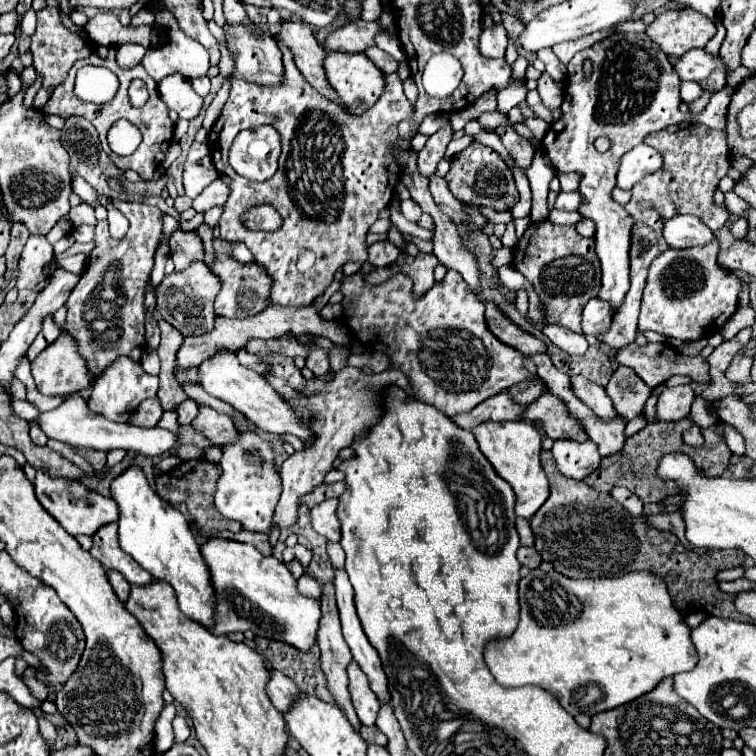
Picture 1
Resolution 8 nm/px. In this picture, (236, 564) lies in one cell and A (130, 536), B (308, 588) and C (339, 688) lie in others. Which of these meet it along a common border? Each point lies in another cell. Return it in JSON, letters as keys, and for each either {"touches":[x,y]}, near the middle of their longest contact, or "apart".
{"A":{"touches":[212,584]},"B":{"touches":[303,594]},"C":{"touches":[319,621]}}

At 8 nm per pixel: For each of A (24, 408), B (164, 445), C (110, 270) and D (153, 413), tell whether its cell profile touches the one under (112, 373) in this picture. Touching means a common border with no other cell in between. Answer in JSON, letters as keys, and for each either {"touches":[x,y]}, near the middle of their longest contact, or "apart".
{"A":"apart","B":{"touches":[103,415]},"C":{"touches":[115,360]},"D":{"touches":[139,404]}}

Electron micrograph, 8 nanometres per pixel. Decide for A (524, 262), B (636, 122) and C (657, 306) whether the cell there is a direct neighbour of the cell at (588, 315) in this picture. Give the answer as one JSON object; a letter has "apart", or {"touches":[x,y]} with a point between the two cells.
{"A":{"touches":[581,313]},"B":{"touches":[607,303]},"C":"apart"}

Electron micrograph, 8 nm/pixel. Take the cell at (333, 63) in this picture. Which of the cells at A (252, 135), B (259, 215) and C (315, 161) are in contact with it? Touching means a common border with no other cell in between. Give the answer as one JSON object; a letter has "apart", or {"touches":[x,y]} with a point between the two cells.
{"A":"apart","B":"apart","C":{"touches":[373,104]}}

